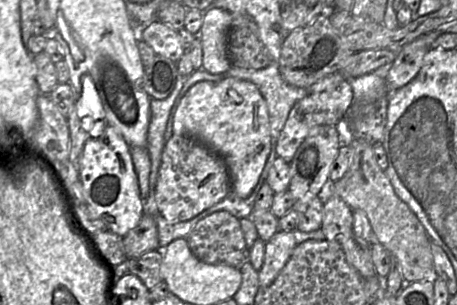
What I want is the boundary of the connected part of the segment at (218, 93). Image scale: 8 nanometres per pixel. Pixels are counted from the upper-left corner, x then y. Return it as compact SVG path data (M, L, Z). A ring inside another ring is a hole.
M236 78L193 85L175 112L173 134L190 136L219 156L229 172L231 193L239 198L252 193L271 149L266 101L255 84Z

